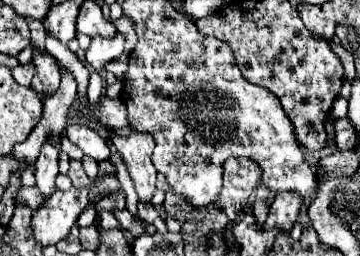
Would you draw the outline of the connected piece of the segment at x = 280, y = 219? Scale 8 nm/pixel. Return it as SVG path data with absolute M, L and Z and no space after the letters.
M277 194L275 202L269 210L269 218L265 222L267 228L279 228L281 232L289 232L295 224L295 218L303 206L303 198L299 194Z

